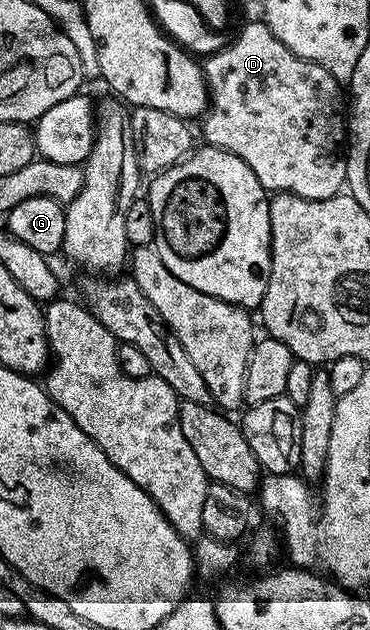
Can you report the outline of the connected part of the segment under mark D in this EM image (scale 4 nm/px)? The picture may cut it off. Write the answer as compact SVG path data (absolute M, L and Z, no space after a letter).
M265 21L246 22L243 30L239 32L238 39L231 46L223 45L221 48L209 55L204 62L204 73L206 75L206 89L210 91L210 101L206 108L206 113L200 119L202 125L202 134L207 143L221 150L232 152L256 172L256 180L260 180L262 187L268 192L277 192L279 194L295 194L308 200L324 200L339 193L346 186L346 155L348 153L348 122L344 115L347 113L348 106L344 101L344 86L320 64L304 60L296 56L290 49L284 45L278 37L266 27Z

